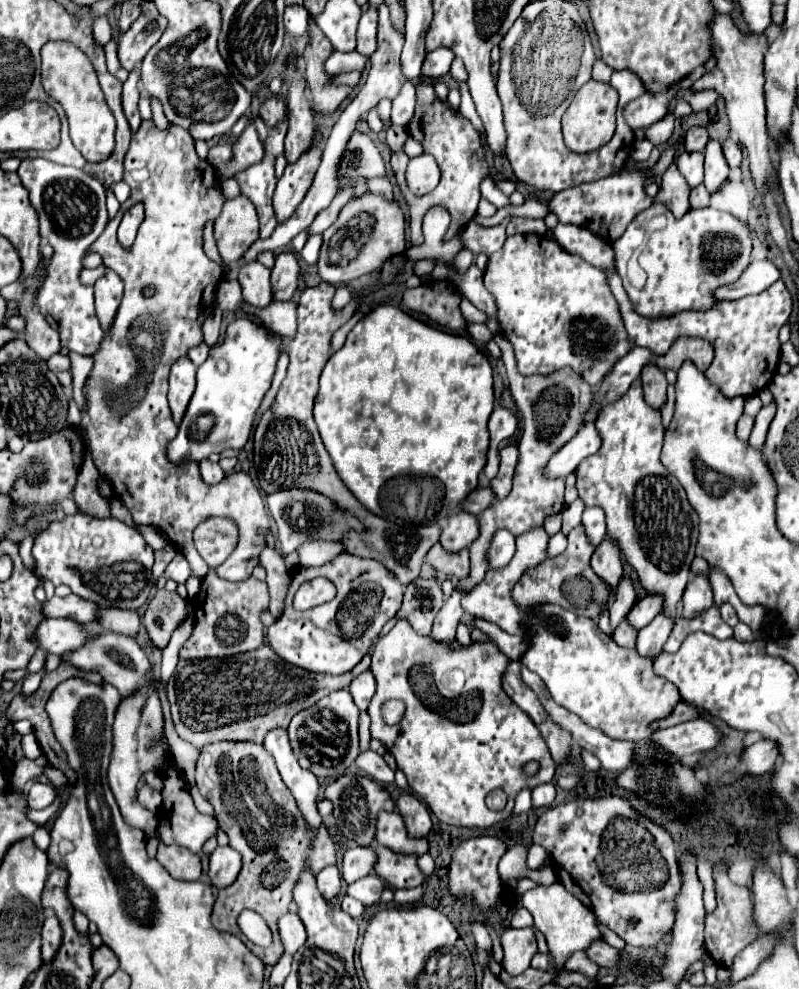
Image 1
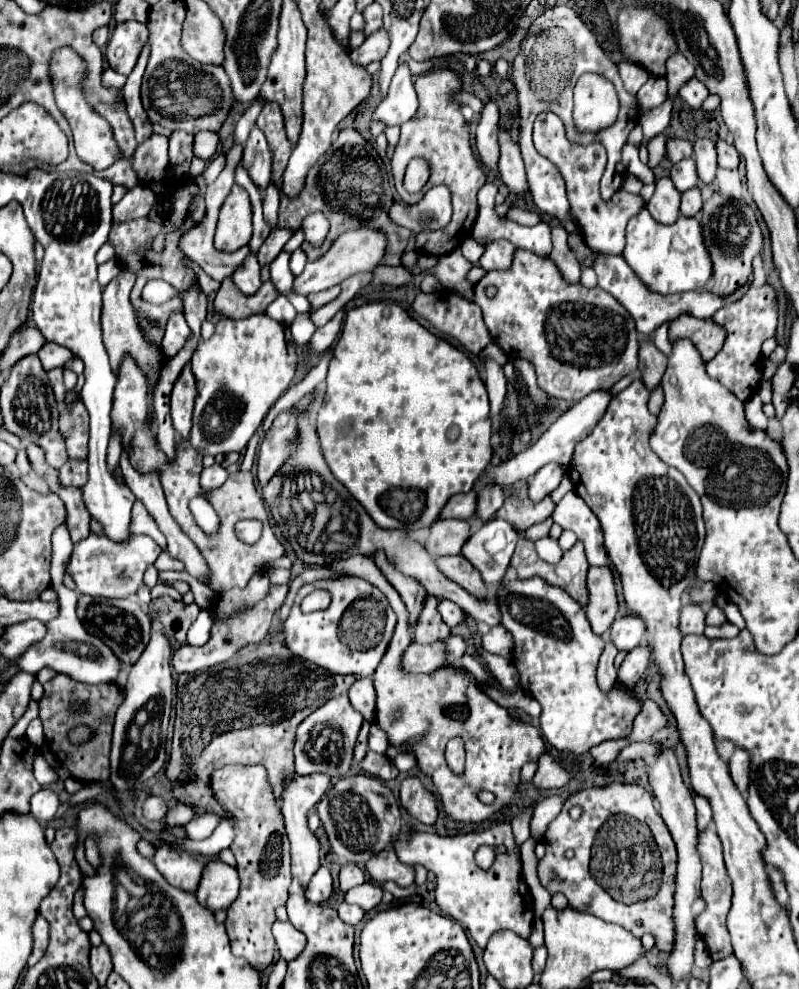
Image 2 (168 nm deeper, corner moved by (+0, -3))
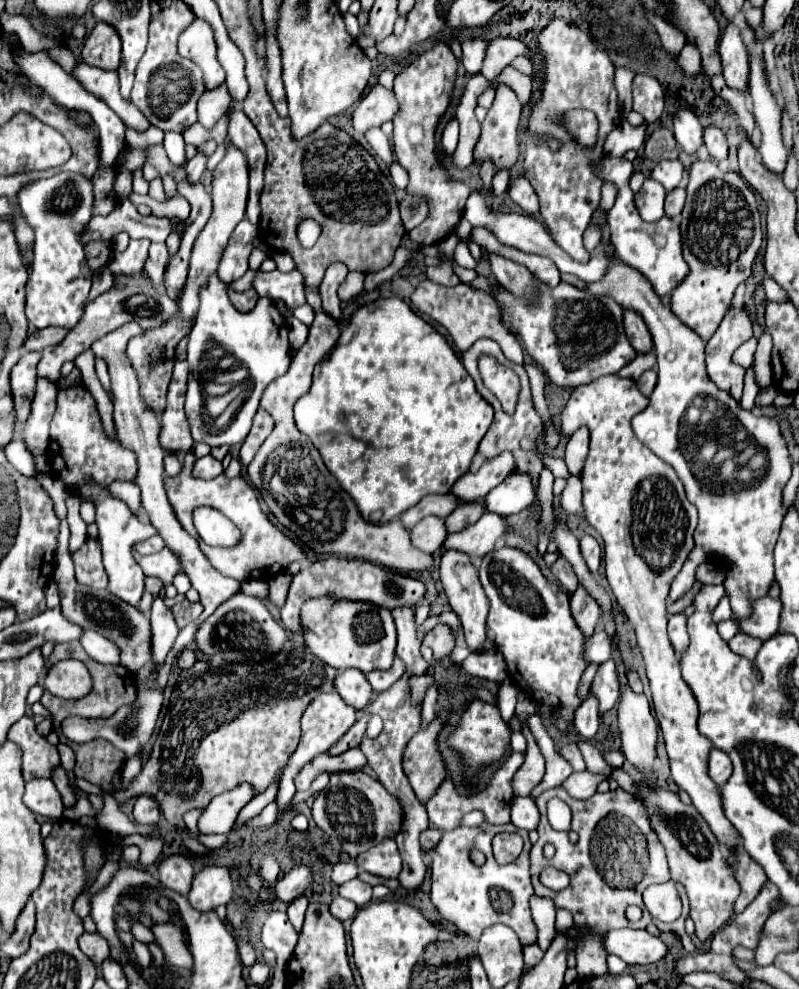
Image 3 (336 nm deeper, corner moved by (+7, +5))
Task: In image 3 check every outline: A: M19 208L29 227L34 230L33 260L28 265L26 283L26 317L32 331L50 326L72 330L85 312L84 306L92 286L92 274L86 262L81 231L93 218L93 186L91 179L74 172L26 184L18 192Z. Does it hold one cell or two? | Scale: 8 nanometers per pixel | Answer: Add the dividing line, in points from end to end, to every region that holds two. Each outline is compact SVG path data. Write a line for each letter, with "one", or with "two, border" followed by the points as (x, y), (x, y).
A: one

